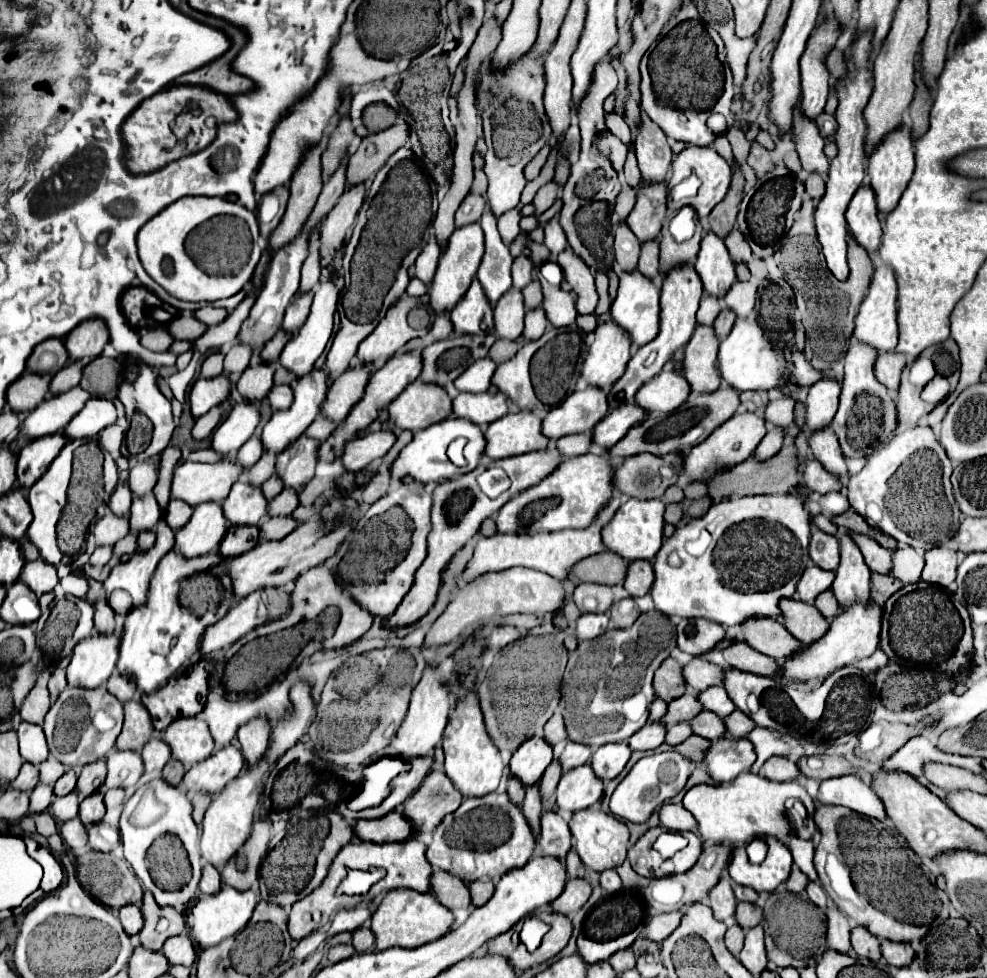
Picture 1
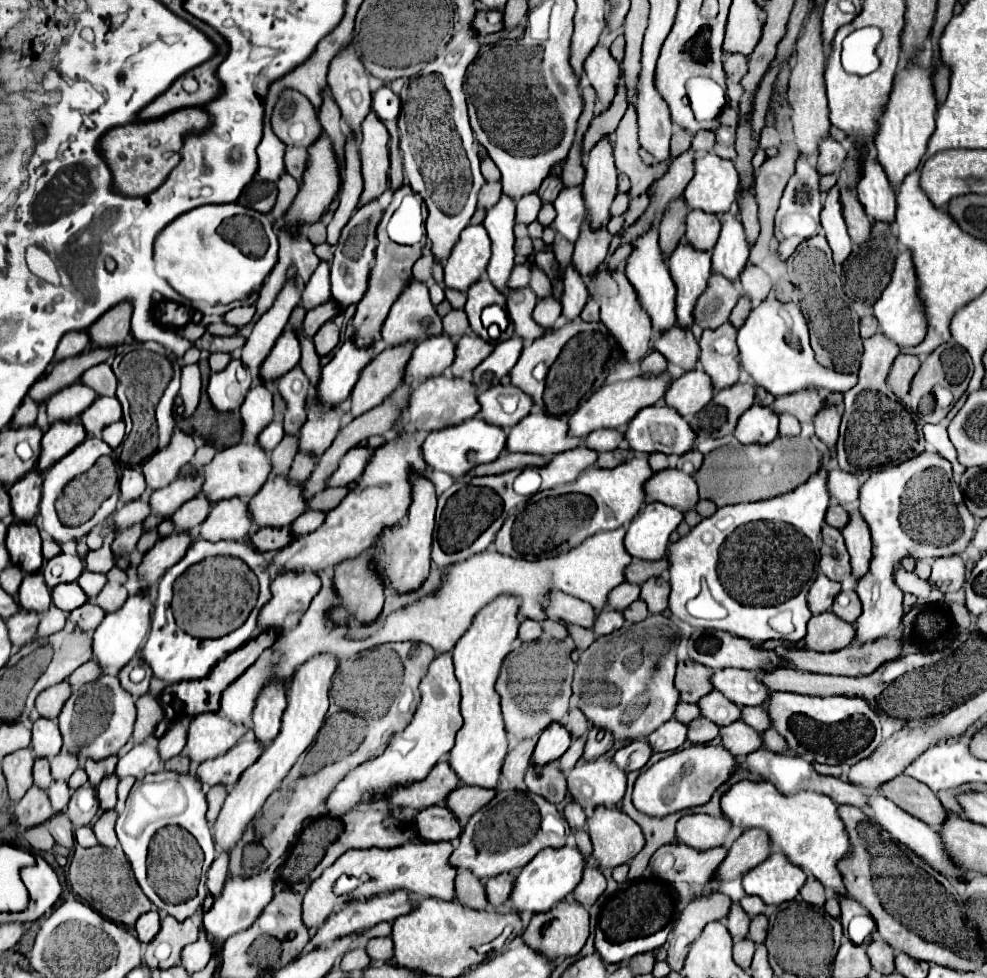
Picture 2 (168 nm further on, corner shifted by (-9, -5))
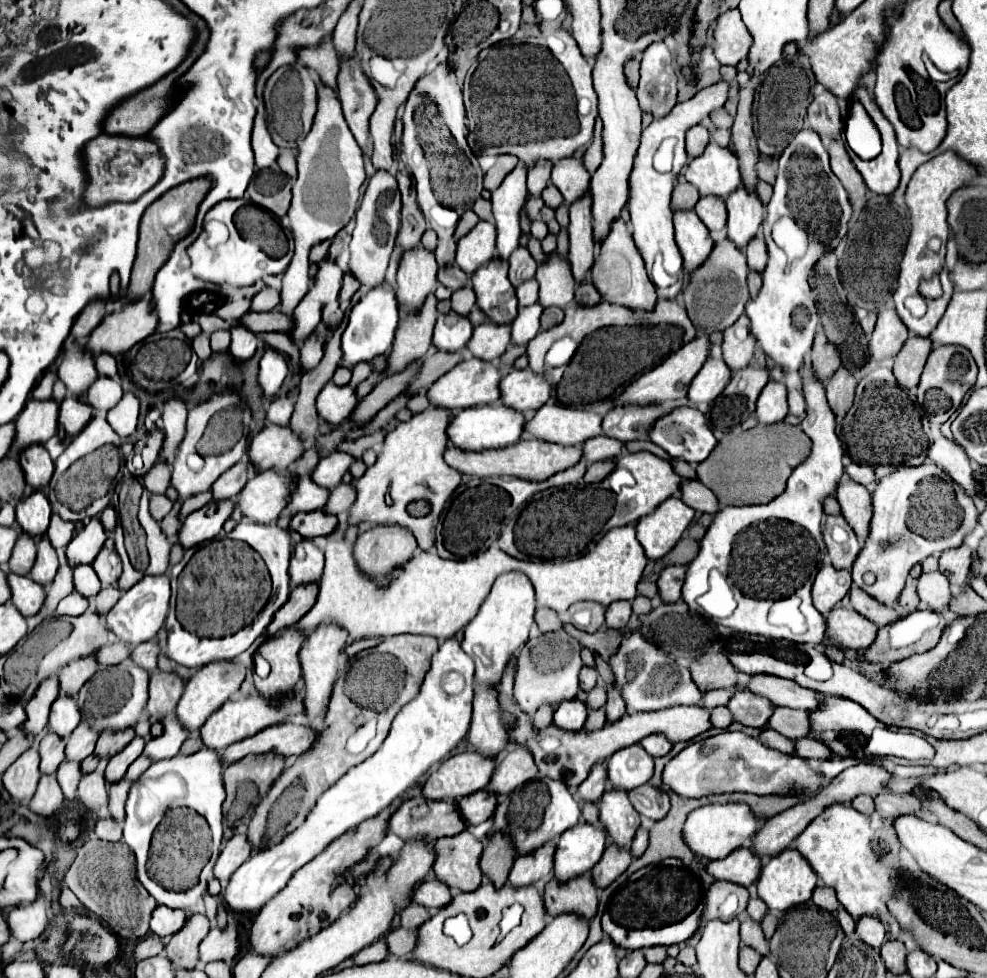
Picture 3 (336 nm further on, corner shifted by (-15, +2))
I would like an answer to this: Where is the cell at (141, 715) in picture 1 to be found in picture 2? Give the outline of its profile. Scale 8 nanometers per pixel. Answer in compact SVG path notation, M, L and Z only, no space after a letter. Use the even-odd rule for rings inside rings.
M149 694L137 698L135 706L137 706L137 720L135 720L133 740L135 744L139 744L155 734L155 728L161 722L163 714L161 714L161 706L157 706L157 700Z

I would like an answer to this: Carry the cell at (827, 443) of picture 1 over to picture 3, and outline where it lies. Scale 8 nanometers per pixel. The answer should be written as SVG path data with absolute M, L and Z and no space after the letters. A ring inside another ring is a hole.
M837 369L827 381L825 385L827 399L837 417L845 415L851 409L853 397L855 397L855 385L857 385L857 379L847 369Z

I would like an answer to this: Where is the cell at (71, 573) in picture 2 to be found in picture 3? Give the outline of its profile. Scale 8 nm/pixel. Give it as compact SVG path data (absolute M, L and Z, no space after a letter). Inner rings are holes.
M93 517L91 521L85 521L83 529L75 531L71 543L67 545L67 559L71 559L71 563L75 565L93 563L105 539L107 539L107 531L99 519Z

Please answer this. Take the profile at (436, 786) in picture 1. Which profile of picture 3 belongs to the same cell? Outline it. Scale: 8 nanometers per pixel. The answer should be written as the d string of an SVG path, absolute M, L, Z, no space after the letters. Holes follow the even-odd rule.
M519 747L511 753L507 753L503 759L499 759L495 767L495 775L491 777L489 791L505 797L515 791L515 787L531 781L537 777L537 765L533 761L533 755Z

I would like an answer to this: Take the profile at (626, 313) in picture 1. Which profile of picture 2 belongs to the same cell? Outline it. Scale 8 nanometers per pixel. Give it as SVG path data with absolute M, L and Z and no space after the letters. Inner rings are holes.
M653 228L645 236L633 240L633 246L635 246L635 250L627 258L625 276L631 282L631 286L635 288L641 308L649 314L655 336L661 336L661 334L665 334L667 330L671 330L675 326L675 286L673 286L673 280L669 276L667 262L665 262L665 258L659 252L657 228Z

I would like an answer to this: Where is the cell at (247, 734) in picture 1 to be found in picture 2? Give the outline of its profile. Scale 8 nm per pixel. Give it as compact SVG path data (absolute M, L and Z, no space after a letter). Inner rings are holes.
M269 684L261 690L253 710L253 732L257 742L261 744L273 742L273 738L279 734L279 722L285 706L287 700L283 684Z

